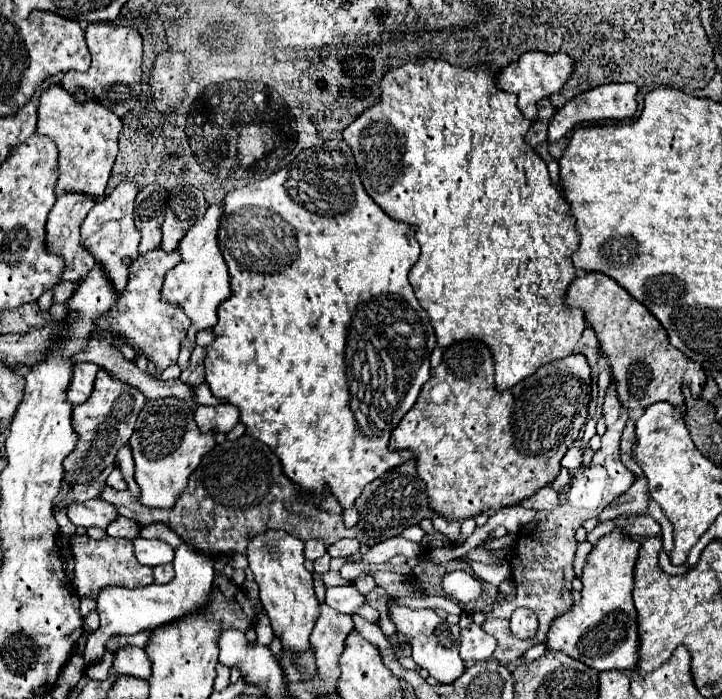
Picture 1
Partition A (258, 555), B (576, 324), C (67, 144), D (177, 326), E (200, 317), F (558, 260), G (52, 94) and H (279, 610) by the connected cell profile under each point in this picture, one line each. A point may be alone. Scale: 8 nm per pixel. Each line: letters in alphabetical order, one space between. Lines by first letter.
A H
B F
C G
D
E

